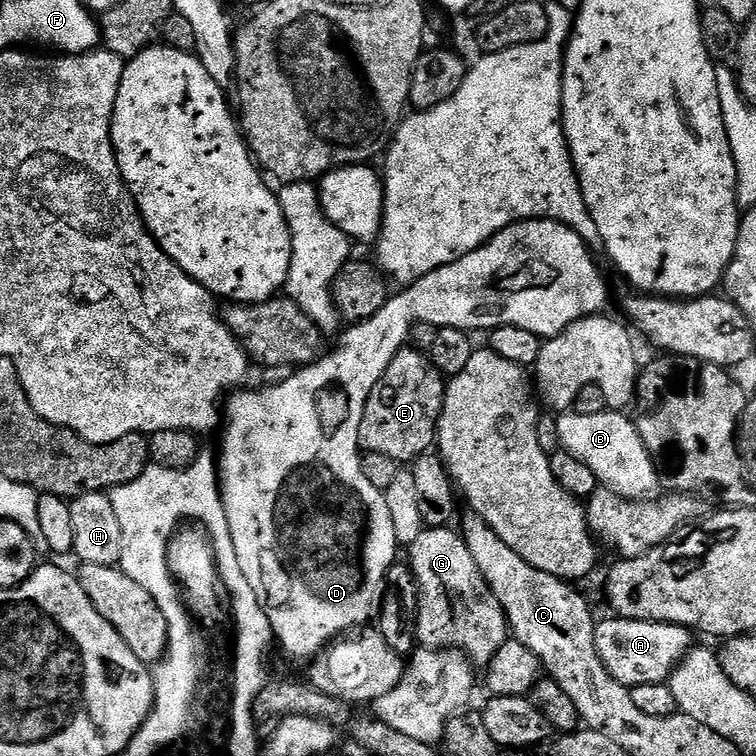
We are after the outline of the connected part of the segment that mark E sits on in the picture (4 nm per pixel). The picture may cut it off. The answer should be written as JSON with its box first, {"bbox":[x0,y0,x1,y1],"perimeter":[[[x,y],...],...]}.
{"bbox":[358,346,446,462],"perimeter":[[[405,346],[401,352],[394,354],[394,362],[390,362],[390,366],[386,366],[386,374],[378,378],[378,386],[370,390],[370,398],[358,426],[361,453],[386,454],[386,458],[394,458],[398,462],[411,462],[425,455],[431,449],[428,447],[436,444],[436,427],[440,425],[446,380],[425,353],[423,356],[418,349],[412,347]]]}

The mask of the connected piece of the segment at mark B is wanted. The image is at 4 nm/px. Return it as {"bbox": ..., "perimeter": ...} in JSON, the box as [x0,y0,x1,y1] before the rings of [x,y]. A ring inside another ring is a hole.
{"bbox":[557,410,662,500],"perimeter":[[[569,410],[557,415],[558,438],[563,451],[582,458],[590,470],[594,470],[597,481],[603,487],[614,490],[627,500],[647,500],[657,495],[656,487],[661,487],[662,477],[658,465],[646,450],[638,434],[635,423],[628,420],[623,411],[576,412]]]}

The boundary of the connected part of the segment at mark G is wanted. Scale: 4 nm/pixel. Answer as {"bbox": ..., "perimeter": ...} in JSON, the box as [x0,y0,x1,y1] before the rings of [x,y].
{"bbox":[406,526,510,666],"perimeter":[[[448,526],[425,527],[424,532],[418,534],[417,540],[407,549],[406,560],[418,586],[416,639],[426,648],[459,650],[471,657],[477,665],[486,666],[494,658],[494,654],[498,654],[502,642],[506,642],[510,638],[508,619],[498,598],[494,598],[494,590],[490,590],[486,578],[482,578],[482,570],[478,570],[463,535],[459,531],[451,532],[452,530]]]}

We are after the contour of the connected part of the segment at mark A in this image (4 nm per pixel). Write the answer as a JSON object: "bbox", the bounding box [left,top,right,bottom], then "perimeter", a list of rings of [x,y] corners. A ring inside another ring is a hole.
{"bbox":[596,619,694,690],"perimeter":[[[601,619],[596,626],[598,658],[602,658],[608,673],[629,690],[646,682],[665,683],[694,647],[693,633],[677,624],[611,619]]]}

